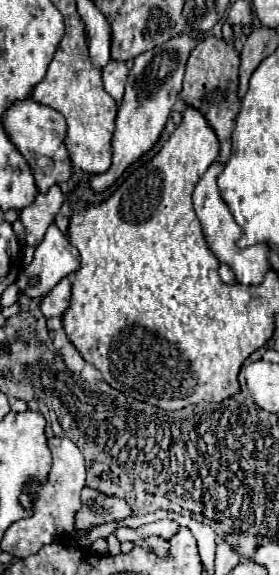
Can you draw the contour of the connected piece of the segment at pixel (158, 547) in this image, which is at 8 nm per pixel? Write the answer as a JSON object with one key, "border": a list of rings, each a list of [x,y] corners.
{"border":[[[145,537],[143,541],[145,541],[145,545],[147,545],[153,553],[157,553],[157,555],[161,555],[161,557],[167,555],[167,545],[169,545],[169,543],[167,543],[165,539],[161,539],[161,537]]]}

